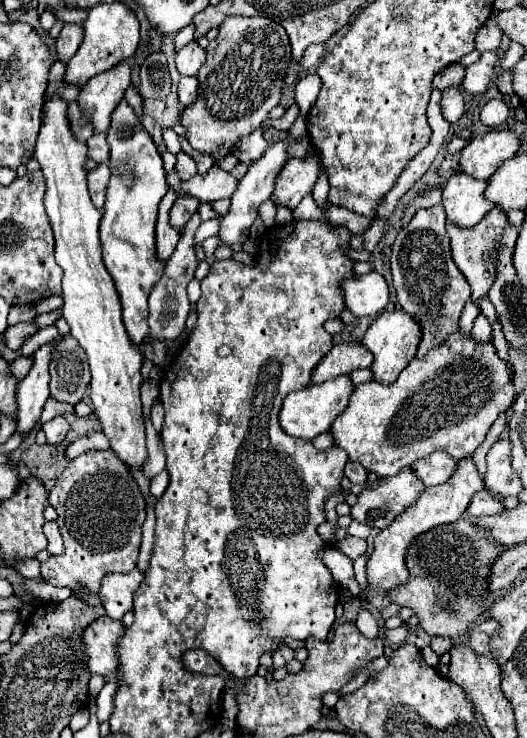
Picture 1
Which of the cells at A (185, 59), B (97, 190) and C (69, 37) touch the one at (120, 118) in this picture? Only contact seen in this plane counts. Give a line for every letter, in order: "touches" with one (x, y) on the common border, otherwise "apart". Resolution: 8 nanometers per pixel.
A: apart
B: touches (107, 184)
C: apart

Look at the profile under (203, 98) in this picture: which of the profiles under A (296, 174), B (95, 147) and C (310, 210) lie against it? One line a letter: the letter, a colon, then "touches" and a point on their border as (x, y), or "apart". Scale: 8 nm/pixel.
A: apart
B: apart
C: apart

